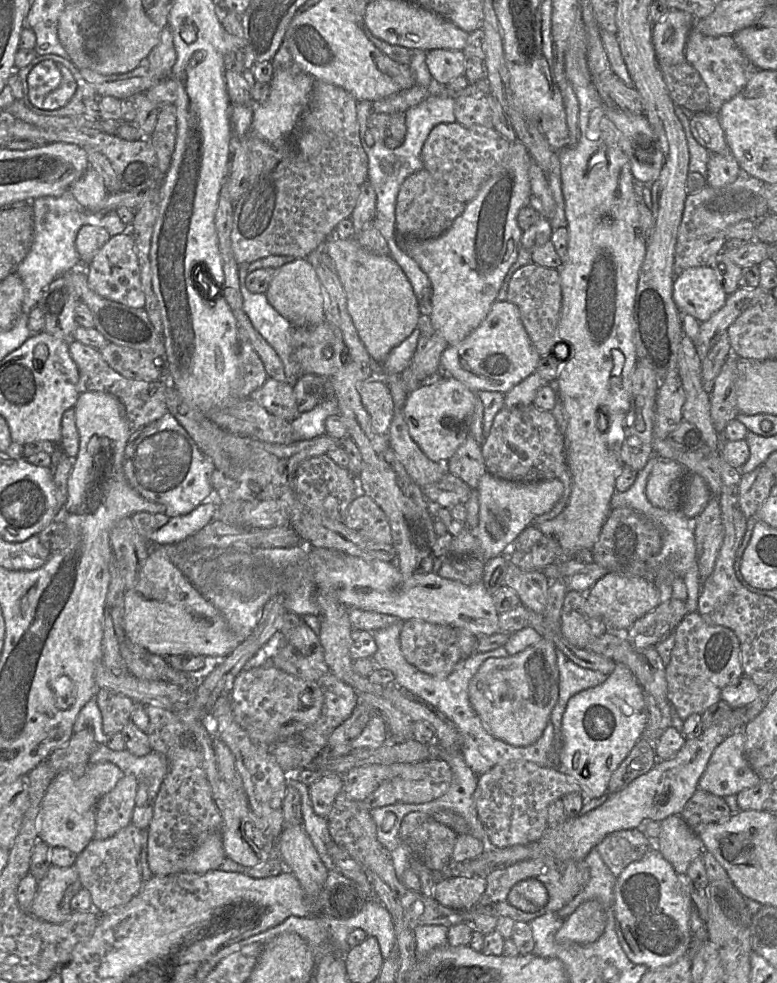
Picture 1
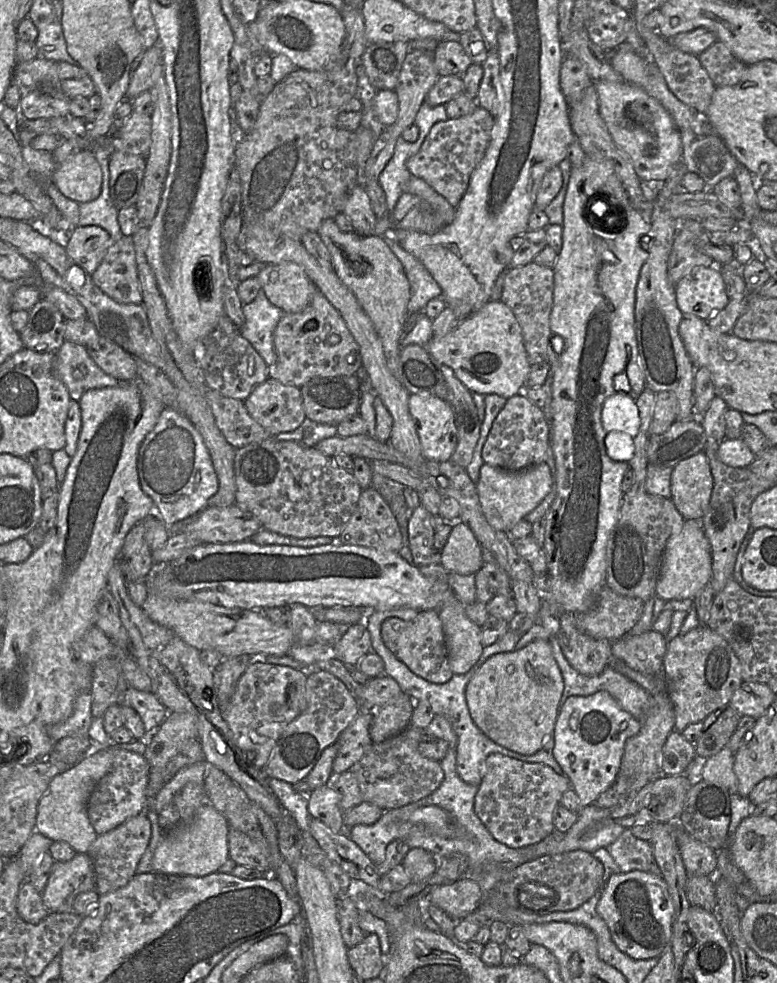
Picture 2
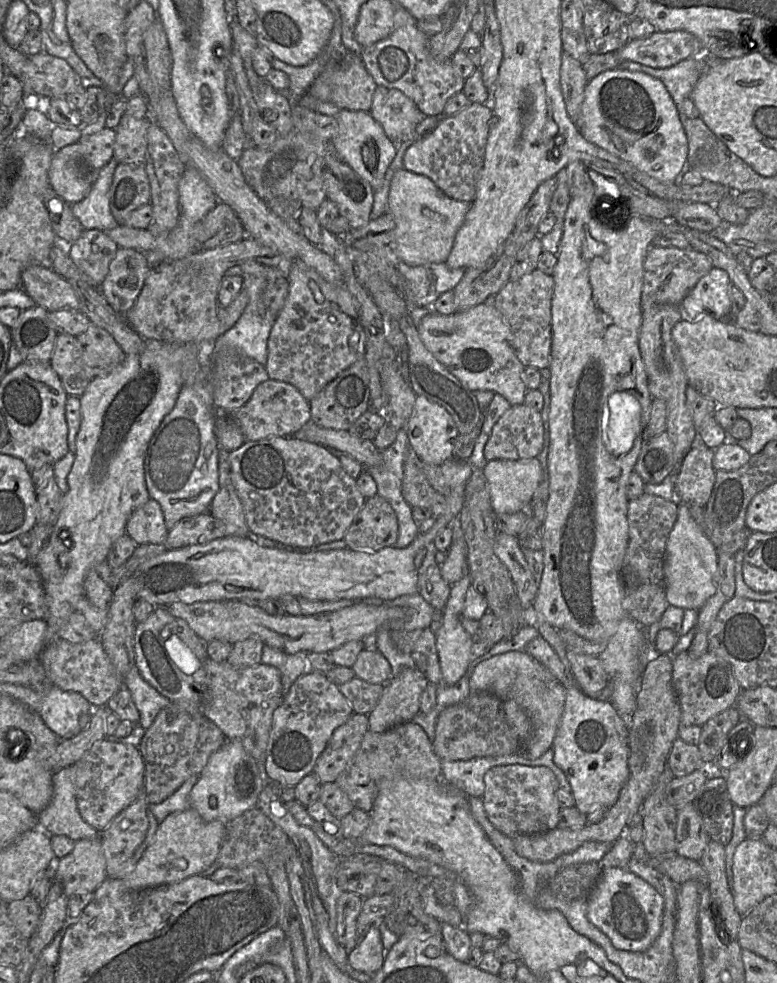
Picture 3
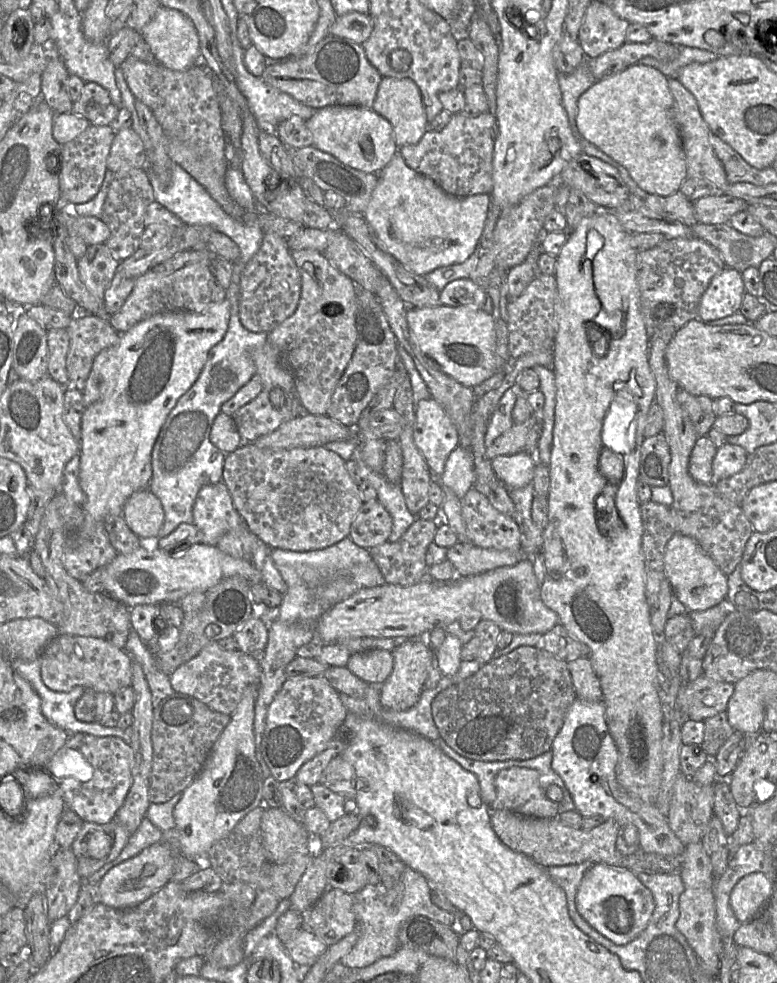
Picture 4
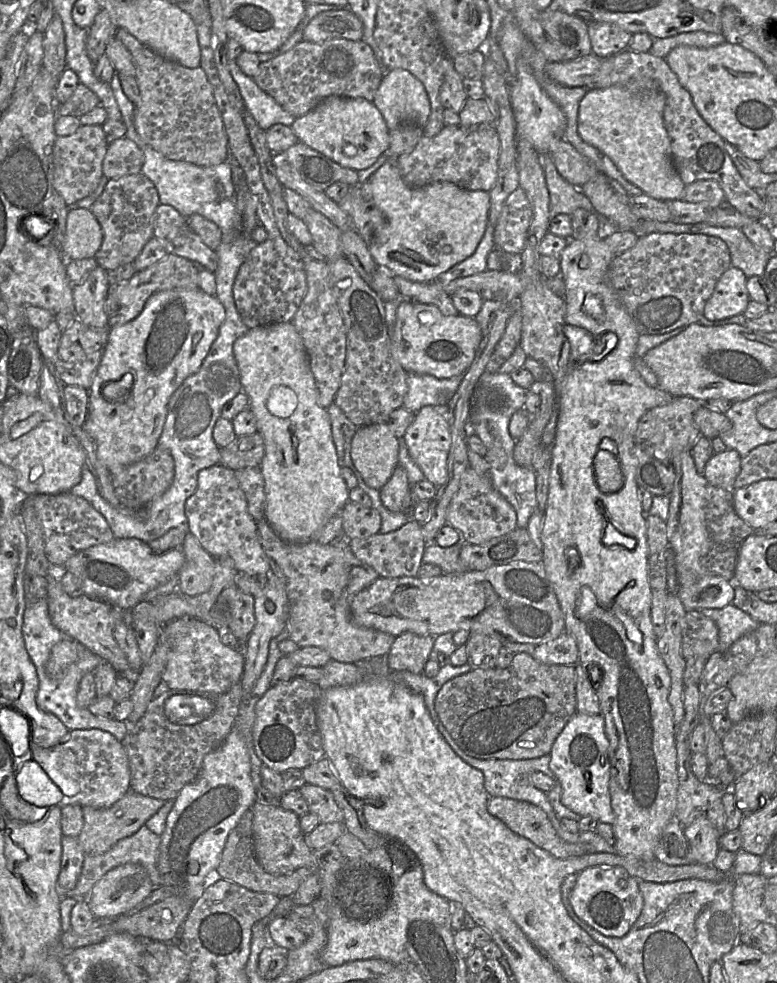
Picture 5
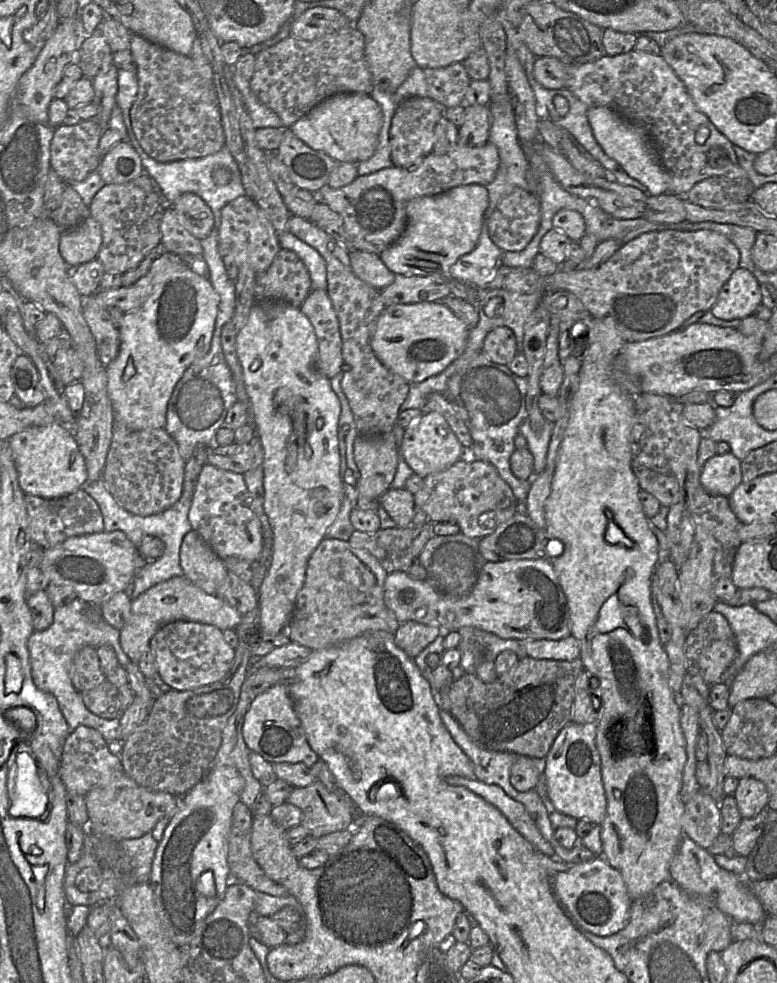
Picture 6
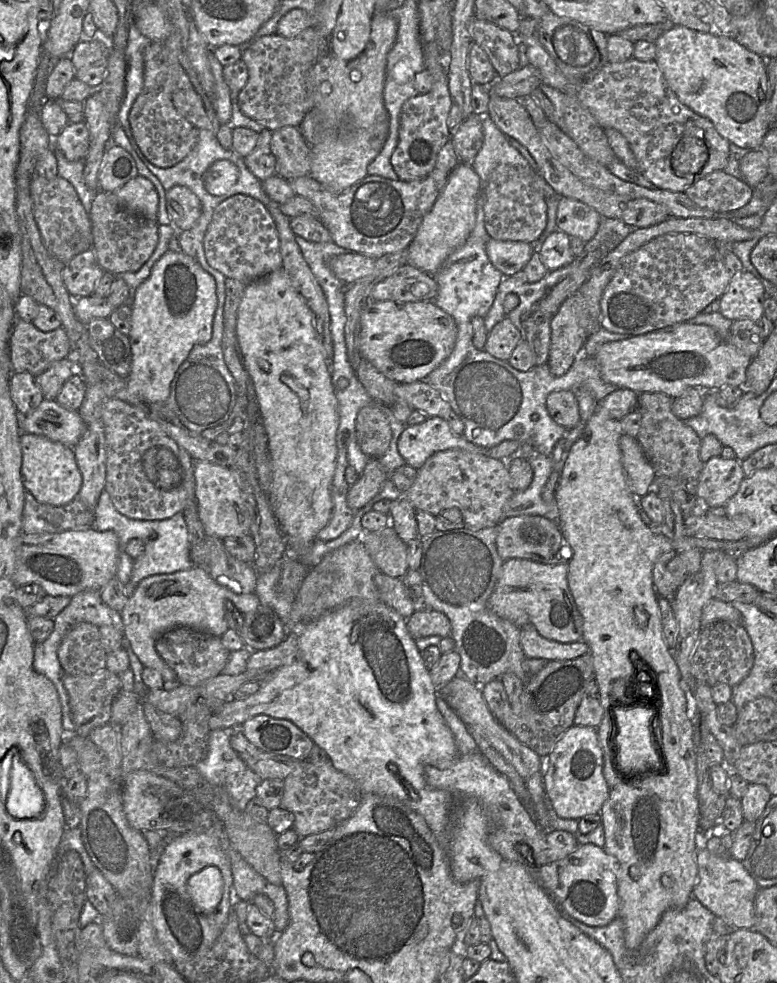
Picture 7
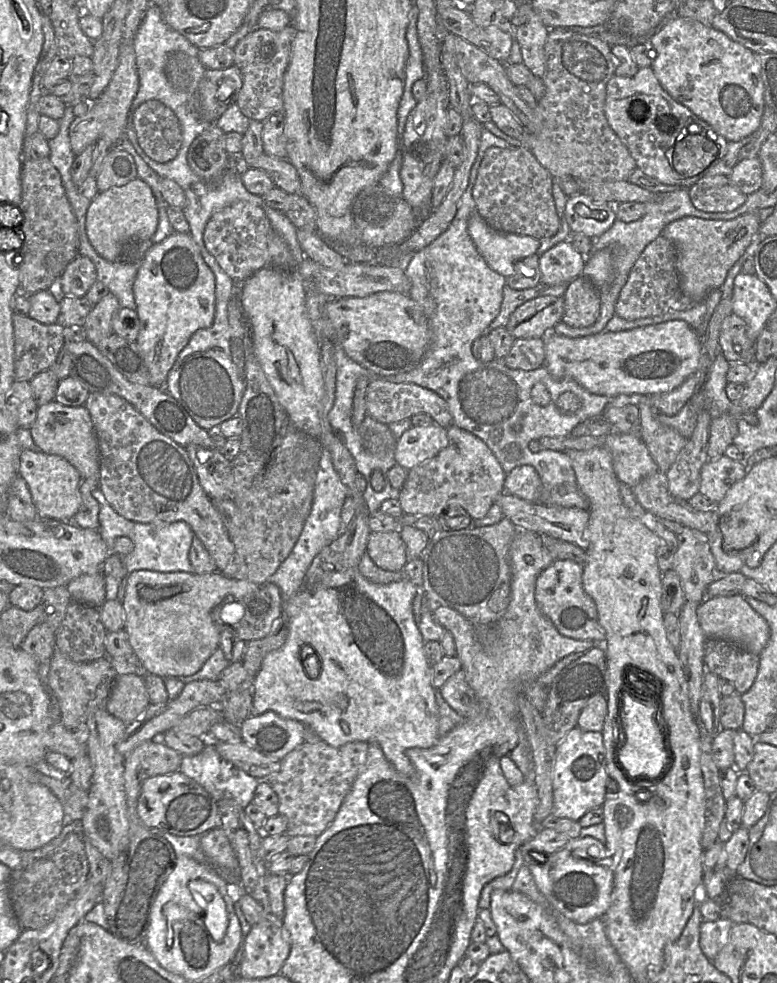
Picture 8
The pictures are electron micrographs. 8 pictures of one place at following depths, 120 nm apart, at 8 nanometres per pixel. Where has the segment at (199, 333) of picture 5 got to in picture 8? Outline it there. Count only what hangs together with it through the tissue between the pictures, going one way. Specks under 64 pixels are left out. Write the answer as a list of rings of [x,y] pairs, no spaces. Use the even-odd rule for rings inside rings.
[[[173,232],[146,252],[134,282],[134,298],[140,328],[135,341],[149,371],[150,385],[164,387],[178,354],[199,329],[212,326],[215,318],[215,275],[205,263],[197,244],[189,234]]]

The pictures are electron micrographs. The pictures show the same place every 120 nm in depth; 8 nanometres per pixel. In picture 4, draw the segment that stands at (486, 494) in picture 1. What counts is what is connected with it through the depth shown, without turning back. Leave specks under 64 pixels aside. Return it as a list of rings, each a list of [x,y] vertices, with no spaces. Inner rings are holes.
[[[525,451],[500,455],[491,459],[496,476],[507,489],[520,488],[532,482],[535,465],[538,462],[536,452],[529,453]]]

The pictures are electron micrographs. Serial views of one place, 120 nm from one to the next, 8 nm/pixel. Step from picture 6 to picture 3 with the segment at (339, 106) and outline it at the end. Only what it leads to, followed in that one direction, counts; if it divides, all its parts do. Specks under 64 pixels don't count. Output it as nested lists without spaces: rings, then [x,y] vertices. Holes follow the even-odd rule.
[[[341,109],[334,117],[339,124],[339,131],[331,140],[335,152],[376,191],[382,184],[386,170],[397,153],[397,148],[369,111]]]

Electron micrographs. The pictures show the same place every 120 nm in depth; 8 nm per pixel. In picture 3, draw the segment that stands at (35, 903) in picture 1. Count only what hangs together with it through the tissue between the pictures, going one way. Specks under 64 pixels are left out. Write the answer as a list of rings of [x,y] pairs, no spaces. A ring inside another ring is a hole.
[[[100,839],[76,841],[68,855],[56,860],[52,878],[61,883],[69,898],[74,894],[94,893],[108,878]]]

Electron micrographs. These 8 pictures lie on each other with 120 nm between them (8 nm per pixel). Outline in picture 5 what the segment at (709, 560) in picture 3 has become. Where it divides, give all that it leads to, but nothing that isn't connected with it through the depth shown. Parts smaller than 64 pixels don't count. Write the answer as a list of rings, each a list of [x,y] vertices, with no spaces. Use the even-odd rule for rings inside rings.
[[[705,575],[691,585],[678,585],[677,595],[686,611],[720,609],[732,603],[734,581],[719,575]]]

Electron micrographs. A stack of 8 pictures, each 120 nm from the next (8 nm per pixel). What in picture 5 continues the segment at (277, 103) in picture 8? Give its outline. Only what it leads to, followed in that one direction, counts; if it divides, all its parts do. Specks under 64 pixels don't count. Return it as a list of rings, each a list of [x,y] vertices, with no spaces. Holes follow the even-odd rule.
[[[343,38],[318,43],[301,41],[287,52],[269,61],[261,62],[259,72],[254,76],[258,86],[296,118],[300,118],[311,111],[330,95],[365,98],[373,102],[382,78],[383,72],[372,48],[363,40],[352,41]]]

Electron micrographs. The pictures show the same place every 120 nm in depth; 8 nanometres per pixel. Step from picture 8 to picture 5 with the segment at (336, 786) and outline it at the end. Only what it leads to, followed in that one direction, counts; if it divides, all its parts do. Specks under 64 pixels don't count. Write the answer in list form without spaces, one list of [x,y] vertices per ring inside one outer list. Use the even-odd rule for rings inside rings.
[[[305,784],[298,790],[308,805],[309,813],[315,814],[320,824],[343,822],[343,812],[339,809],[330,790],[311,784]]]

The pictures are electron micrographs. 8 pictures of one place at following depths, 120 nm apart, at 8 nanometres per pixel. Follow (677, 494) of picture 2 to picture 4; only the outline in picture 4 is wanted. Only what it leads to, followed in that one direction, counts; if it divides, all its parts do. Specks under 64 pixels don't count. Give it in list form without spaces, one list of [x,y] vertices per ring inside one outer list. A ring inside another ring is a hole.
[[[707,435],[698,437],[691,452],[688,471],[691,477],[704,485],[713,484],[712,463],[717,448]]]

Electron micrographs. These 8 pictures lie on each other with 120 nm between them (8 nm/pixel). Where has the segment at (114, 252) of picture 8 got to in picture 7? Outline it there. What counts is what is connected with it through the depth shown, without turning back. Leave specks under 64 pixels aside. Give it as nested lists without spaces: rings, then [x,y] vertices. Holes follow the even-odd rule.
[[[137,176],[114,192],[127,210],[157,220],[159,198],[156,188],[145,177]]]

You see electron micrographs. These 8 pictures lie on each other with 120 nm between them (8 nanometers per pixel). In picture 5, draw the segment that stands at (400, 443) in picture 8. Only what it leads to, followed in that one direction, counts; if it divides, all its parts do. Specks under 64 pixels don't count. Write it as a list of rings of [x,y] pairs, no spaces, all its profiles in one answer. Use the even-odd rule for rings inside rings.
[[[425,405],[415,413],[412,423],[404,433],[409,455],[419,466],[426,480],[436,487],[443,485],[448,478],[448,455],[451,446],[450,427],[436,406]]]

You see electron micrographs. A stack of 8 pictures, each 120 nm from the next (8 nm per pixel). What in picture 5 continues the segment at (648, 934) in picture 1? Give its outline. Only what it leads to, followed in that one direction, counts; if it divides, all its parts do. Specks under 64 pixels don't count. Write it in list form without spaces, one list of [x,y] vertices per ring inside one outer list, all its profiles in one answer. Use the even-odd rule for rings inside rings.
[[[620,866],[589,867],[578,873],[570,895],[576,915],[602,935],[625,936],[641,914],[644,900],[639,881]]]

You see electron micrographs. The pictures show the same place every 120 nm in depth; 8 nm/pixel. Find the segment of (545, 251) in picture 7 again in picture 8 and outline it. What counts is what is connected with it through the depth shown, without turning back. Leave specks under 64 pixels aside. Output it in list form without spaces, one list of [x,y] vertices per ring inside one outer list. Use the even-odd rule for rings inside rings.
[[[565,240],[539,257],[541,283],[558,285],[570,283],[583,275],[586,256],[580,254],[571,241]]]

